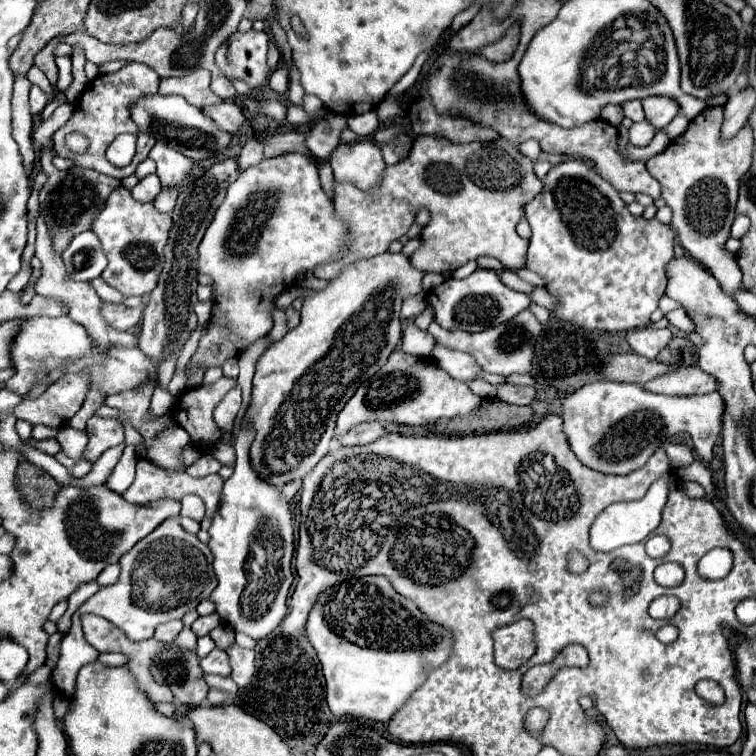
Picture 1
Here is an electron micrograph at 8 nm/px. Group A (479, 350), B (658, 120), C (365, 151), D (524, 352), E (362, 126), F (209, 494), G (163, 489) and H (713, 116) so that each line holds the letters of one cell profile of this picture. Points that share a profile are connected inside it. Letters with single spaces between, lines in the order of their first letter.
A D
B
C
E
F G
H

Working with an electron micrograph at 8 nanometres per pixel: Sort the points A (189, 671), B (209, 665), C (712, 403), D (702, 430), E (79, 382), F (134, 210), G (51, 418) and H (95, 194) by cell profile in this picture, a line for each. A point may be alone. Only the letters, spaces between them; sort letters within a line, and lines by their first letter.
A
B
C D
E G
F
H

